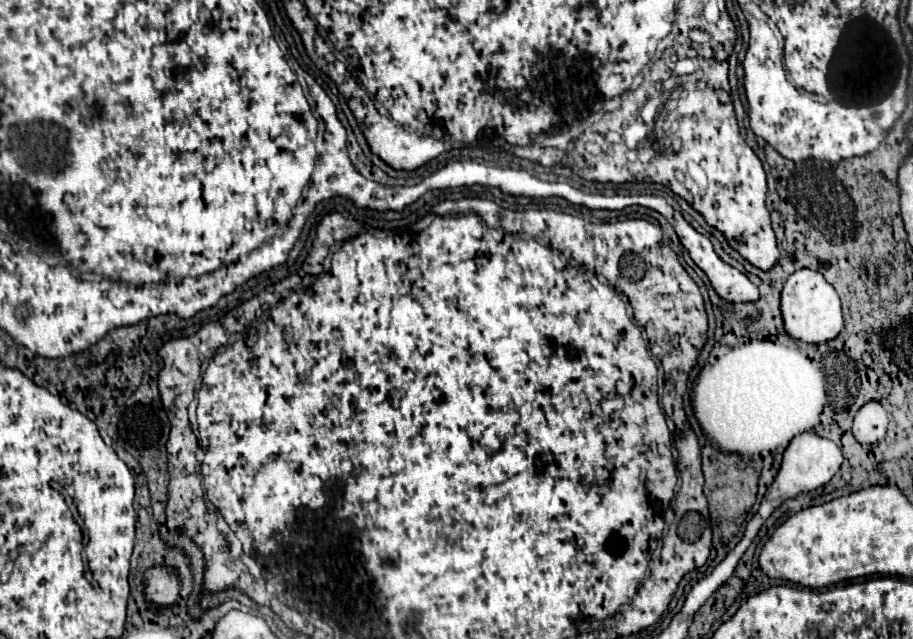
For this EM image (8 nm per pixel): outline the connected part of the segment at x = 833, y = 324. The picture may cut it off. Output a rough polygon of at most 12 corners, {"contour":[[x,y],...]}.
{"contour":[[813,270],[783,286],[785,332],[801,342],[833,340],[841,304]]}

